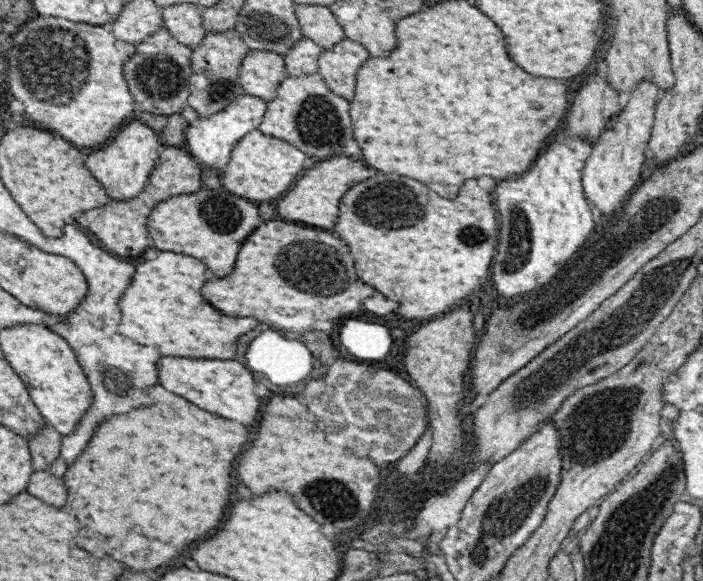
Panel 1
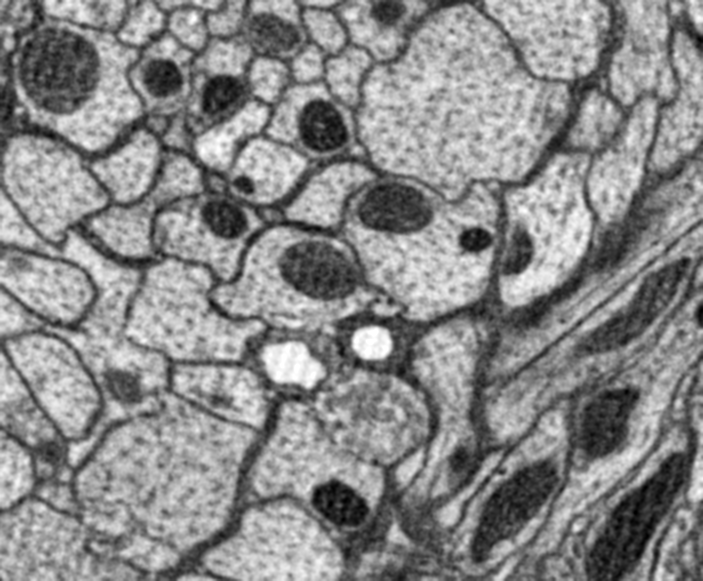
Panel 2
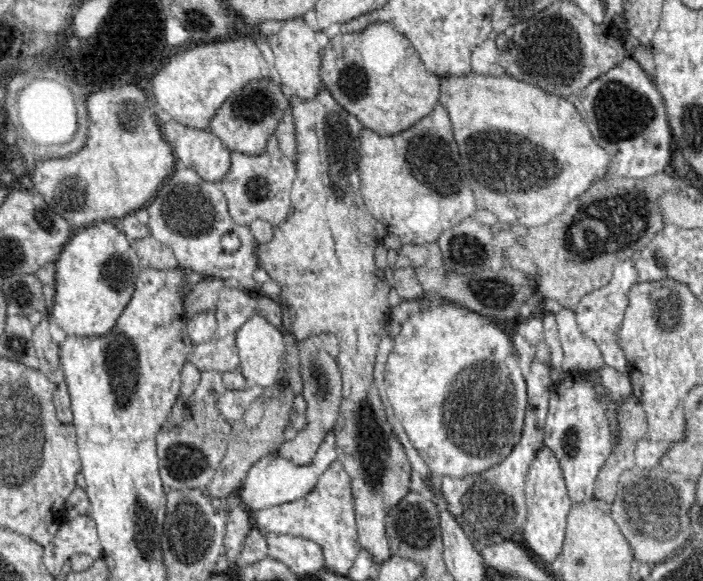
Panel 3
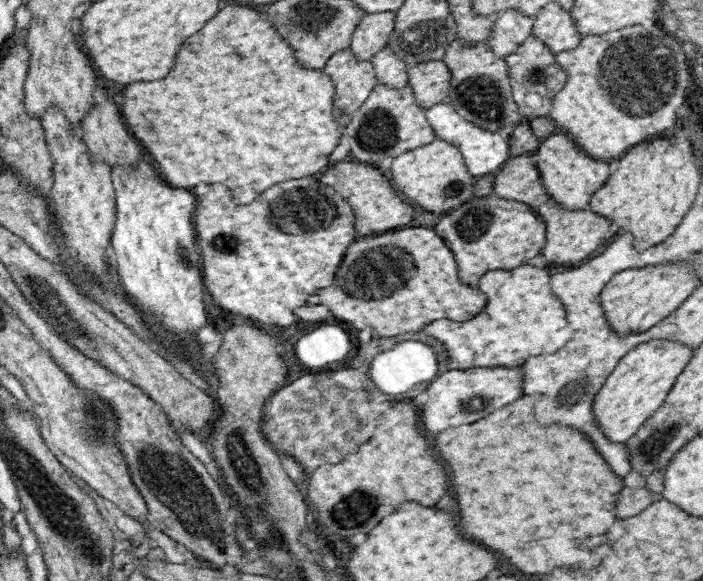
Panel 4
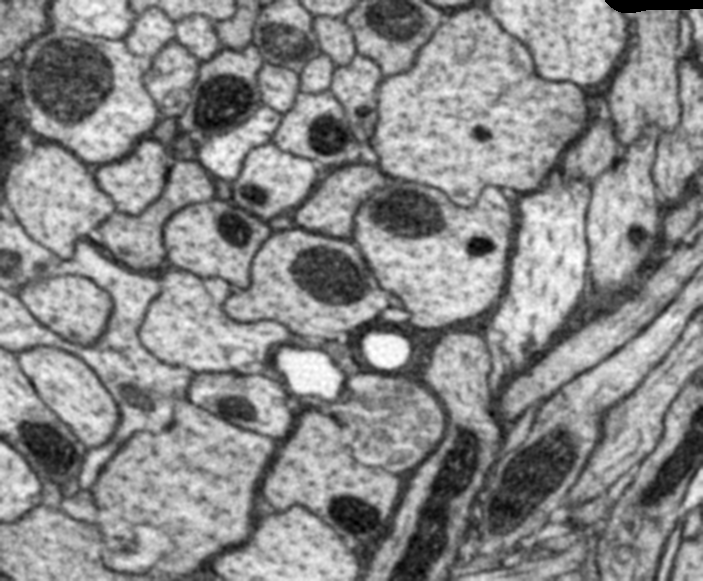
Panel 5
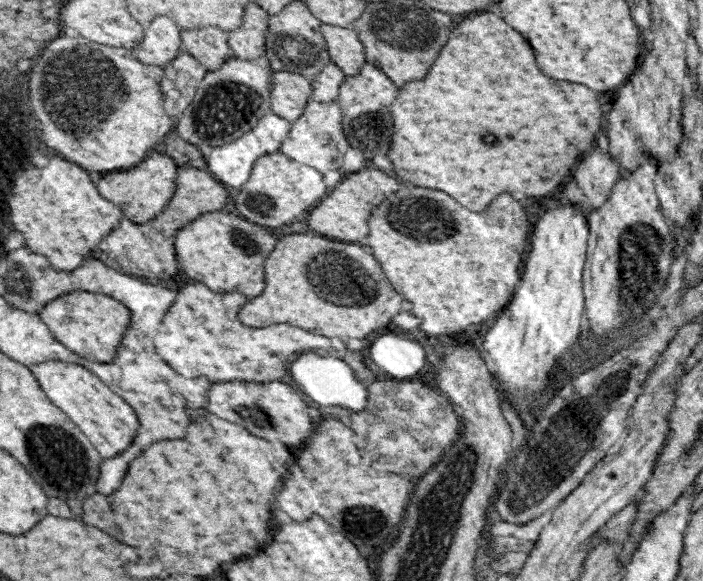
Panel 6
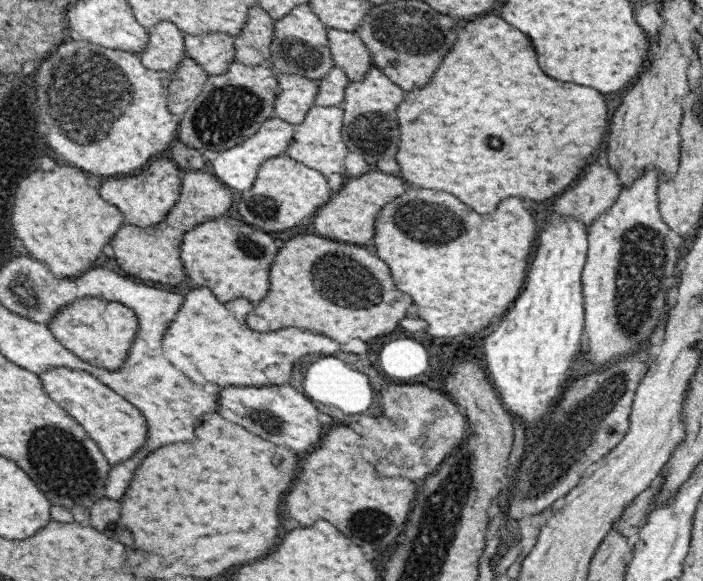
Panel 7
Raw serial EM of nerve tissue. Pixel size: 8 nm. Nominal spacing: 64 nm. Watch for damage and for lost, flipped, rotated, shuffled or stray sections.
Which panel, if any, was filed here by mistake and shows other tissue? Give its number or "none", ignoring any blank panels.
3

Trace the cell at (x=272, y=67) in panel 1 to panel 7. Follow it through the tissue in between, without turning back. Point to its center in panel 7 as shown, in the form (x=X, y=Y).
(x=295, y=95)

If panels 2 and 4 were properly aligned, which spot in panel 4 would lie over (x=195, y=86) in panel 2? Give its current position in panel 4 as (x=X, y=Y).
(x=507, y=86)

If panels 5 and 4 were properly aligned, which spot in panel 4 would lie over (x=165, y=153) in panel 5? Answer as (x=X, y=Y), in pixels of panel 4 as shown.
(x=537, y=153)

